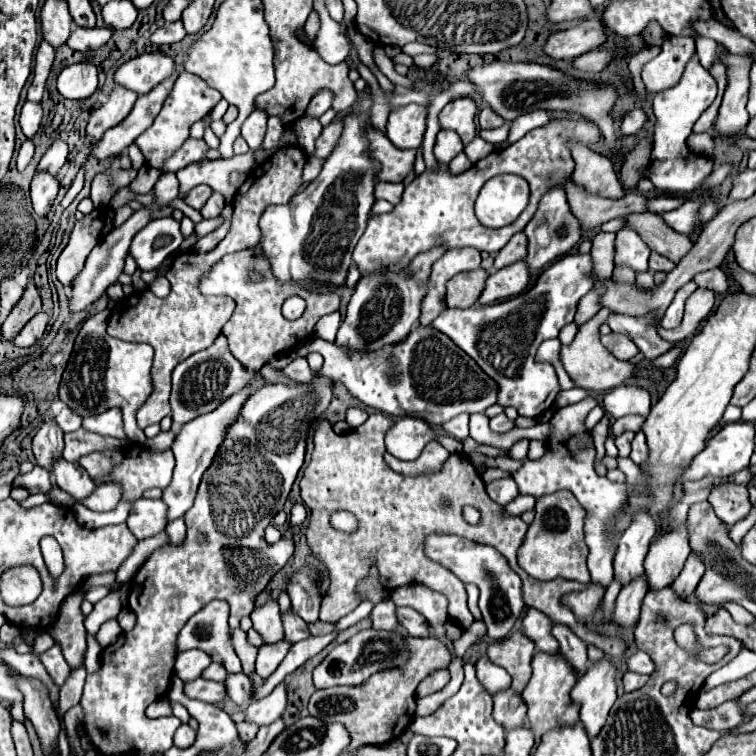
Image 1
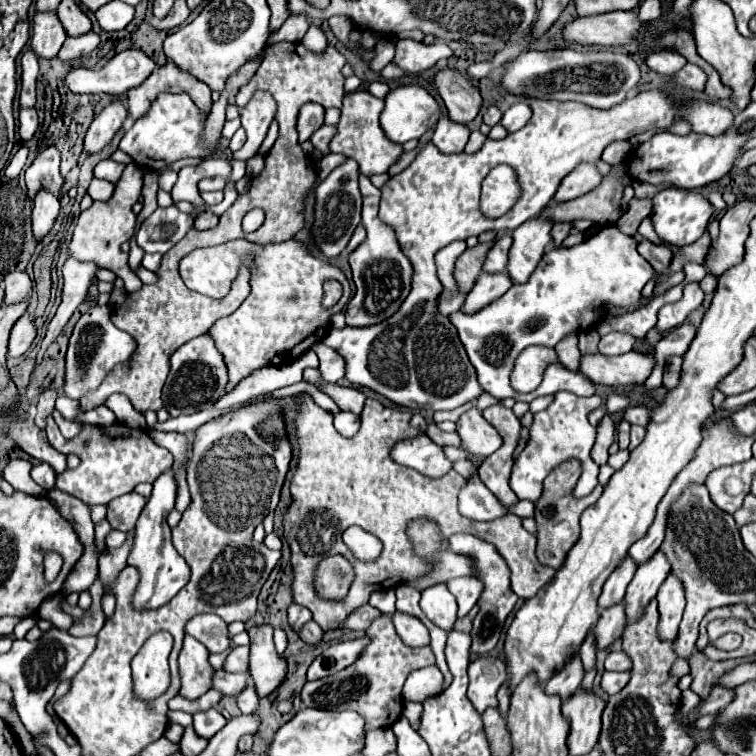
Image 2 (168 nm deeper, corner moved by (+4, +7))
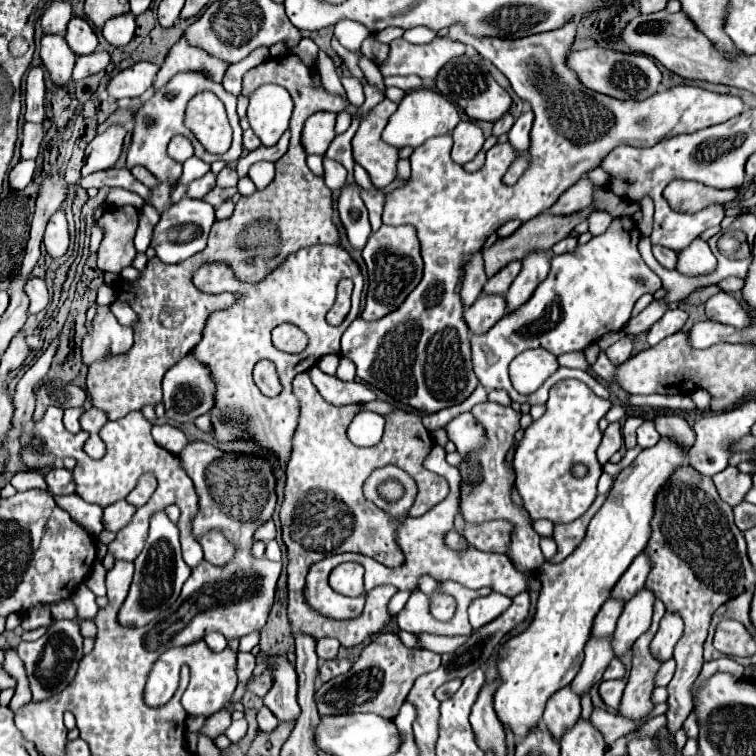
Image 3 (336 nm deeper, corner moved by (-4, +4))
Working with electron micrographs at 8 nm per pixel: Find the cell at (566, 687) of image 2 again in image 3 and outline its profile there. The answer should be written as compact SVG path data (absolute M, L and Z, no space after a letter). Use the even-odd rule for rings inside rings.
M571 686L557 690L549 700L543 714L543 722L547 724L549 732L559 740L565 728L573 726L581 716L581 698L573 692Z

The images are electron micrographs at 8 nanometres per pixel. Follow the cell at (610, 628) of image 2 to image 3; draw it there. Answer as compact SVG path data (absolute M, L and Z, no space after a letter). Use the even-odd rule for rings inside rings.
M603 636L603 638L591 638L585 646L585 660L583 666L579 670L579 674L575 676L575 680L571 682L573 690L577 694L583 694L585 690L589 690L595 682L601 680L609 660L615 658L613 654L613 646L611 646L613 636Z

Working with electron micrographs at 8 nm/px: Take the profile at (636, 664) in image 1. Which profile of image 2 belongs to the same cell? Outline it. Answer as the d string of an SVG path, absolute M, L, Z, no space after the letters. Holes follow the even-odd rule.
M623 651L609 653L605 659L605 671L629 671L629 657L625 657Z

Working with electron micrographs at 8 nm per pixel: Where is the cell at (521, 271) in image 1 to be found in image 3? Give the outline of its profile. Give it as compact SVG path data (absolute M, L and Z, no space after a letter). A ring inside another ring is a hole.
M481 294L473 306L465 308L463 318L465 318L469 330L473 330L475 334L483 334L505 314L505 308L507 308L505 296Z

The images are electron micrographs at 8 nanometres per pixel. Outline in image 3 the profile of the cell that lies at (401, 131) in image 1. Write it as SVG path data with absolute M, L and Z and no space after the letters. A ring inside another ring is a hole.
M425 88L413 90L403 96L403 100L399 102L399 108L389 118L389 124L383 130L383 140L395 148L403 148L403 146L417 148L431 136L451 132L457 126L457 122L459 122L459 112L445 96L433 90L425 90Z

